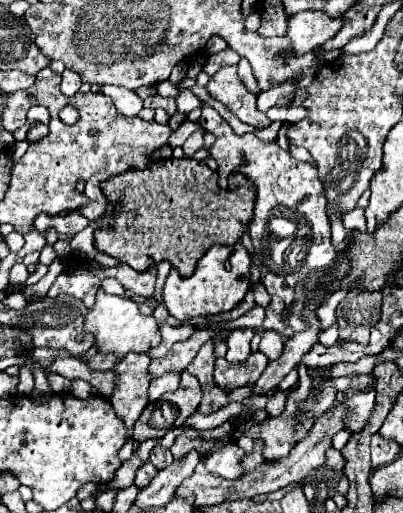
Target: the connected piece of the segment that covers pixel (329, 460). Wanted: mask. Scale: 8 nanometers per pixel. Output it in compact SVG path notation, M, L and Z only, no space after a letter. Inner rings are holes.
M330 447L330 449L328 449L328 455L326 455L326 467L334 469L334 471L342 471L344 465L346 465L346 459L344 459L342 451Z

